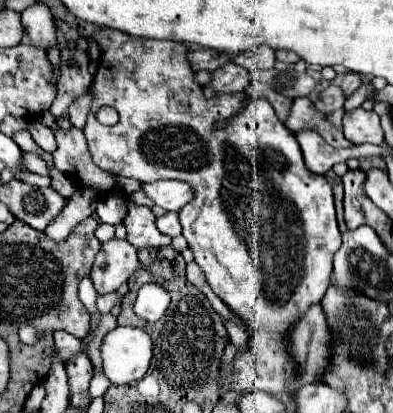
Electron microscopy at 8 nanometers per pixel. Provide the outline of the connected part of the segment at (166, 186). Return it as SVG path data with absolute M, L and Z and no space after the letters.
M161 180L153 184L143 184L145 194L161 208L179 212L185 204L193 200L193 188L179 180Z

